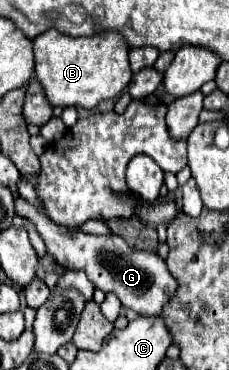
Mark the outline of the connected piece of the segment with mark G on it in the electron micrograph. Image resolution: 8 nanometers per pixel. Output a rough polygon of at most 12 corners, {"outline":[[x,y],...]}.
{"outline":[[22,196],[54,262],[84,270],[124,308],[160,316],[176,292],[164,260],[116,234],[64,230]]}

